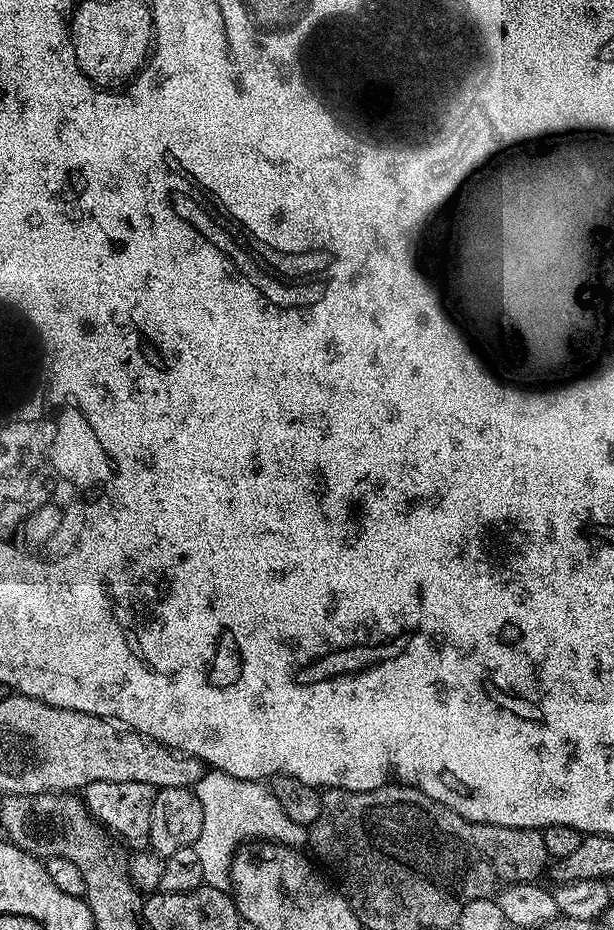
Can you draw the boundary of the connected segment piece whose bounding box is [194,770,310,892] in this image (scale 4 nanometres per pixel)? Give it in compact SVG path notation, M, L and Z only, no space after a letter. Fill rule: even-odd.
M208 770L195 784L194 791L198 802L202 802L202 834L197 838L194 847L202 865L204 884L209 888L229 891L232 857L241 845L253 838L287 844L289 848L300 848L309 843L309 829L294 822L294 818L290 818L290 814L282 810L282 802L274 798L267 783L243 780L225 772Z

